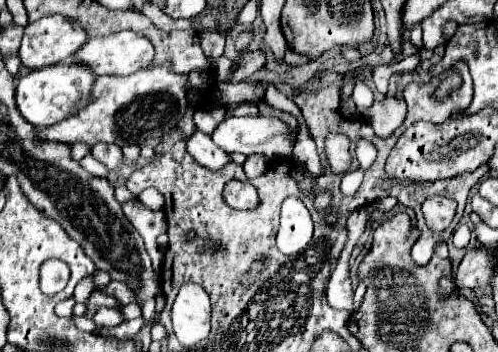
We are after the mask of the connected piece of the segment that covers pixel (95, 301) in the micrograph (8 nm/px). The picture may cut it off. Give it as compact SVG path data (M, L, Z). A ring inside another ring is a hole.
M101 291L91 293L91 297L89 297L89 301L85 305L87 305L87 313L85 313L87 319L93 319L93 315L95 315L95 311L99 307L119 307L119 303L115 301L115 297L109 297L109 295L101 293Z

